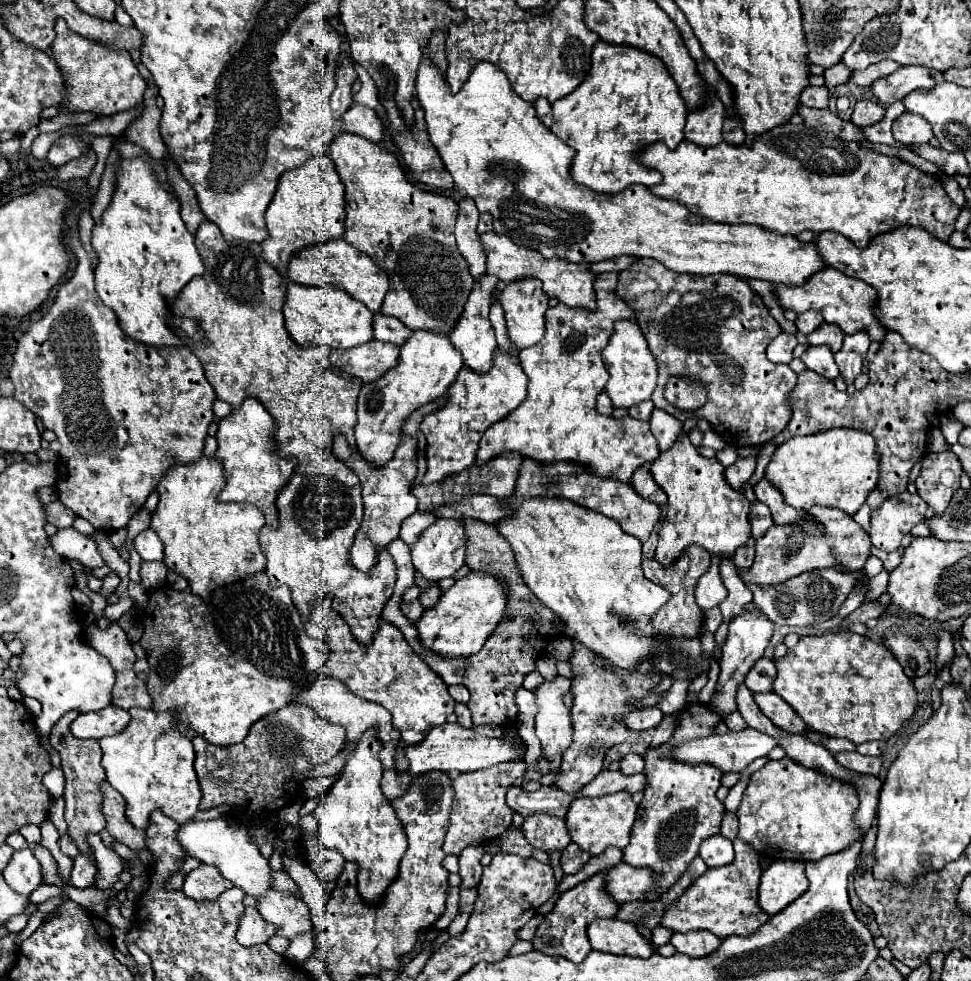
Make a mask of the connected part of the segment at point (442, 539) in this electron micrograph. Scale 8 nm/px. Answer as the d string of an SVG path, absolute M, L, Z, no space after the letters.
M437 519L415 543L411 557L415 569L429 581L453 577L465 565L465 527L457 519Z

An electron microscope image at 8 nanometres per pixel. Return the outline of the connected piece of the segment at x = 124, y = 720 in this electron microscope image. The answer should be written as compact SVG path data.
M109 705L99 711L91 713L81 713L73 723L71 723L71 733L77 739L101 739L107 735L117 735L121 733L131 721L131 715L115 705Z

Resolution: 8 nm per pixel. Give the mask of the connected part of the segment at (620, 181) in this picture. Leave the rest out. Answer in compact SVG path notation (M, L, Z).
M605 41L595 43L591 57L591 71L585 77L585 81L567 97L555 101L551 107L553 107L551 131L565 145L575 149L571 163L571 177L595 193L607 195L621 193L635 183L641 183L645 187L659 185L663 177L657 170L642 166L638 160L639 153L655 141L663 141L669 149L675 149L683 141L683 125L687 117L687 109L679 95L679 89L673 77L667 73L665 65L657 57L627 45L607 45Z

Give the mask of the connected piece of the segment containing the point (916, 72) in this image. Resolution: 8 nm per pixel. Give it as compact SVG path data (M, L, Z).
M919 65L899 67L895 73L873 83L873 91L883 105L891 105L893 101L903 99L913 91L931 91L933 87L935 79L931 75L931 69Z

